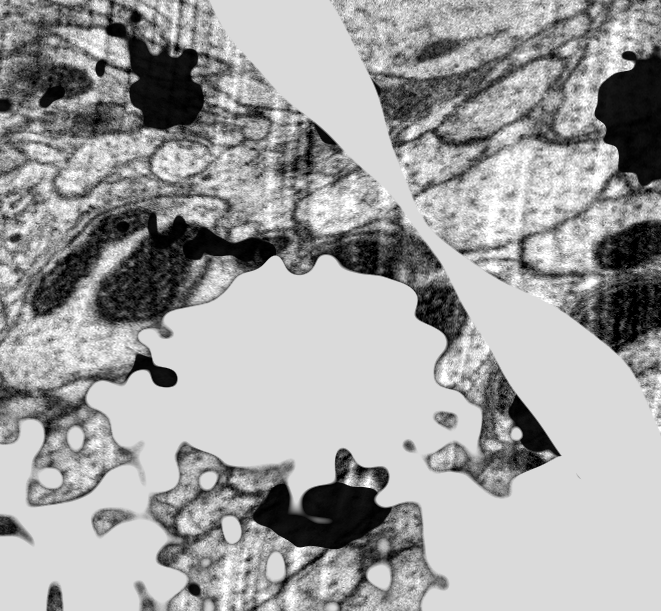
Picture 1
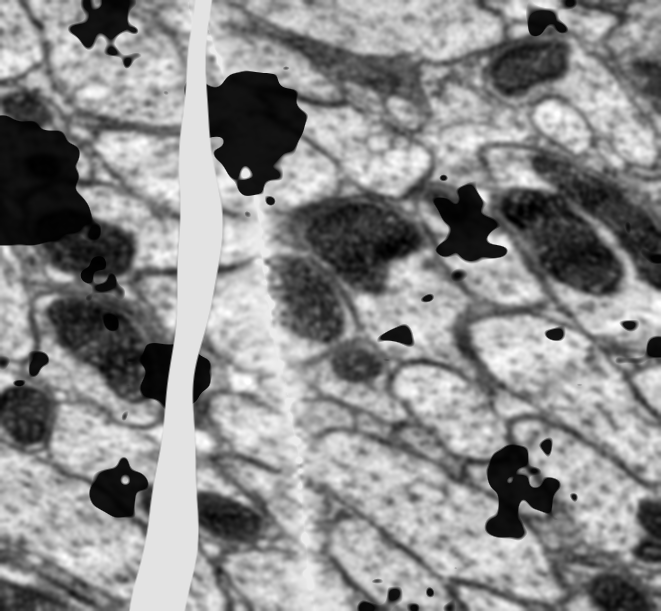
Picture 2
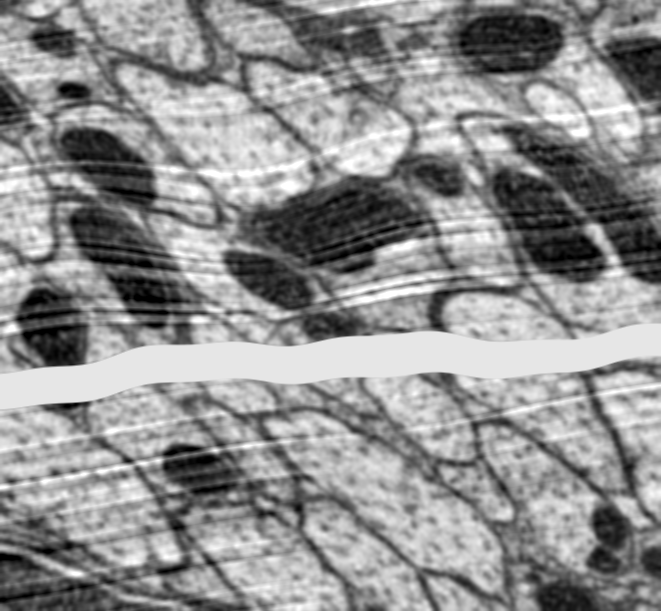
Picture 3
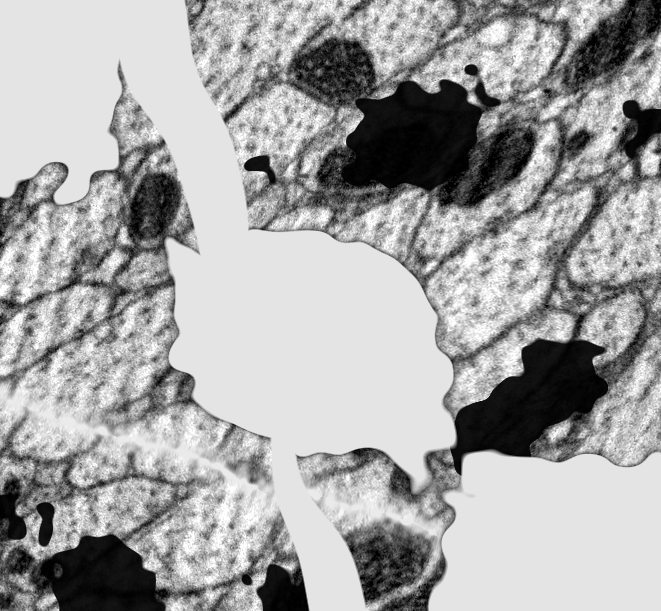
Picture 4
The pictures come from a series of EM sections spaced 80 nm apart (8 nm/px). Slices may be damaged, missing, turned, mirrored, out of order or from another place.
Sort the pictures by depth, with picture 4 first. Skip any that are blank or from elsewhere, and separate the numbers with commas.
4, 3, 2, 1

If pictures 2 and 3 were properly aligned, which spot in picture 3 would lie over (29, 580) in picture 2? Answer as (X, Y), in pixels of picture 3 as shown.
(60, 568)

